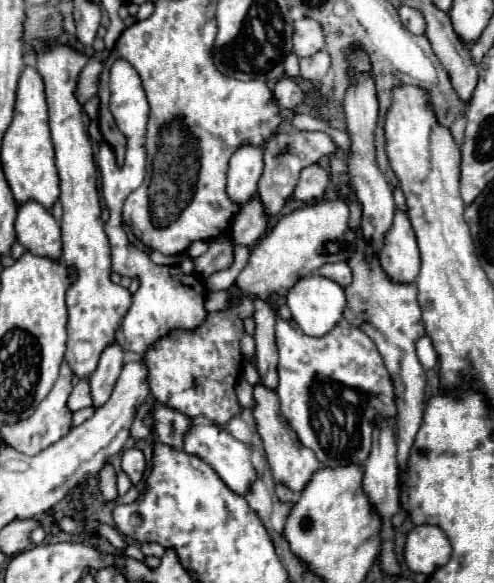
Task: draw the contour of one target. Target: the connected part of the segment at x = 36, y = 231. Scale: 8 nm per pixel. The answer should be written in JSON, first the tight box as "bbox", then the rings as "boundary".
{"bbox":[16,202,62,262],"boundary":[[[26,202],[18,208],[16,234],[18,242],[34,256],[44,256],[56,262],[62,258],[60,226],[38,202]]]}

